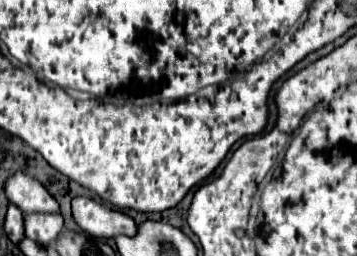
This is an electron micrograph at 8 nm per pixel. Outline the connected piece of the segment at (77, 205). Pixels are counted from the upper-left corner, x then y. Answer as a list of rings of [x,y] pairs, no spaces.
[[[87,196],[73,198],[73,218],[83,232],[95,238],[115,238],[119,234],[135,236],[137,232],[137,224],[133,222],[133,218]]]

